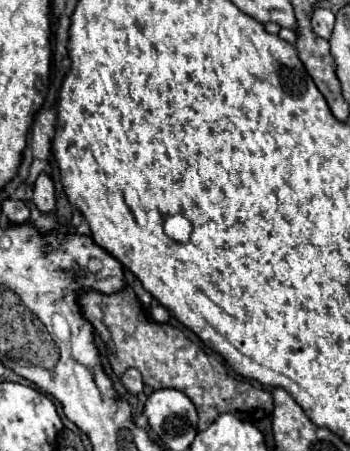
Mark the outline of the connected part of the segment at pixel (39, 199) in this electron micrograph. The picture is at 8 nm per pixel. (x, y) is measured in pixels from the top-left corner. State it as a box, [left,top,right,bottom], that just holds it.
[32,171,56,213]

